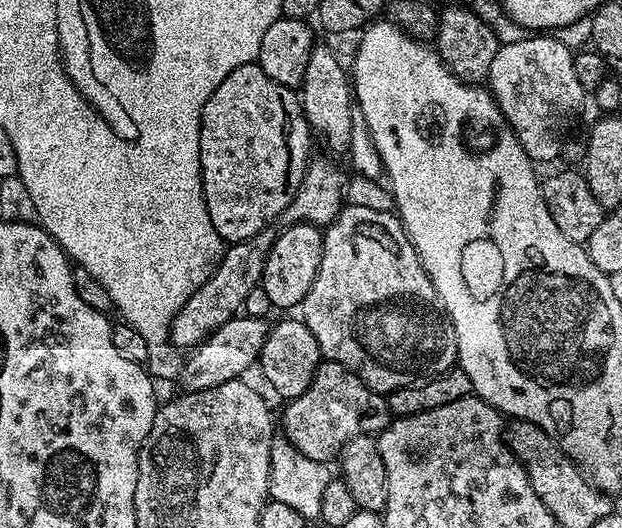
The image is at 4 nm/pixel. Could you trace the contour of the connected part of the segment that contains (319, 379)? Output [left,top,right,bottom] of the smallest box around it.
[280,359,392,462]

